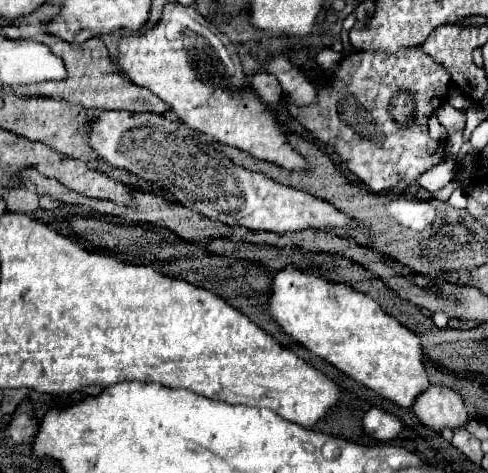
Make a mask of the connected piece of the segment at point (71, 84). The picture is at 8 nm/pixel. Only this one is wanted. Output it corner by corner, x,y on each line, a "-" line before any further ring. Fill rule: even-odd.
43,36
41,42
47,44
53,50
53,54
63,58
63,64
67,68
67,78
63,82
33,84
33,86
27,88
29,94
51,96
51,98
57,98
57,100
77,102
77,104
83,104
85,108
99,108
99,110
129,110
129,112
155,112
155,114
165,114
165,112
171,110
153,92
149,92
147,88
135,86
127,76
123,76
121,72
115,72
113,70
113,60
111,60
107,48
101,46
103,42
95,44
95,42
89,40
81,46
75,46
75,44
69,44
61,38
55,40
55,36
51,40
49,40
49,36

